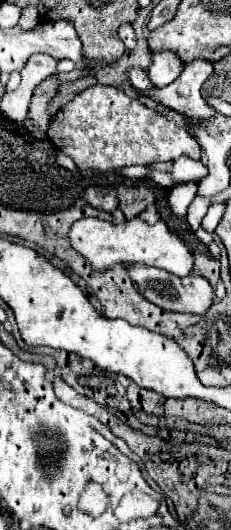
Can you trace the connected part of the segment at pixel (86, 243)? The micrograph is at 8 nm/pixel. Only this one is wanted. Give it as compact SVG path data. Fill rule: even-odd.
M81 218L69 228L71 248L77 250L93 268L93 272L103 274L115 264L147 264L161 270L167 270L175 276L187 276L193 270L193 256L187 246L169 232L163 220L155 226L149 226L141 218L127 220L123 224L113 224L101 218Z

